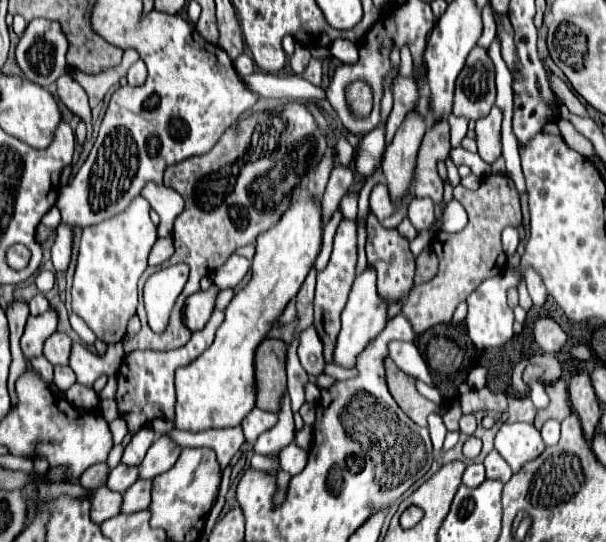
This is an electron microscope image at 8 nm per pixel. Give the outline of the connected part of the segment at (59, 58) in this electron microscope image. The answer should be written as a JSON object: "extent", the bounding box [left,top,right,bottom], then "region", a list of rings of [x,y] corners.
{"extent":[16,20,68,86],"region":[[[32,20],[20,38],[16,46],[16,62],[24,74],[26,80],[38,84],[38,86],[50,86],[54,84],[62,74],[66,74],[68,64],[66,64],[66,36],[62,36],[60,24],[58,22],[48,22],[48,20]]]}

